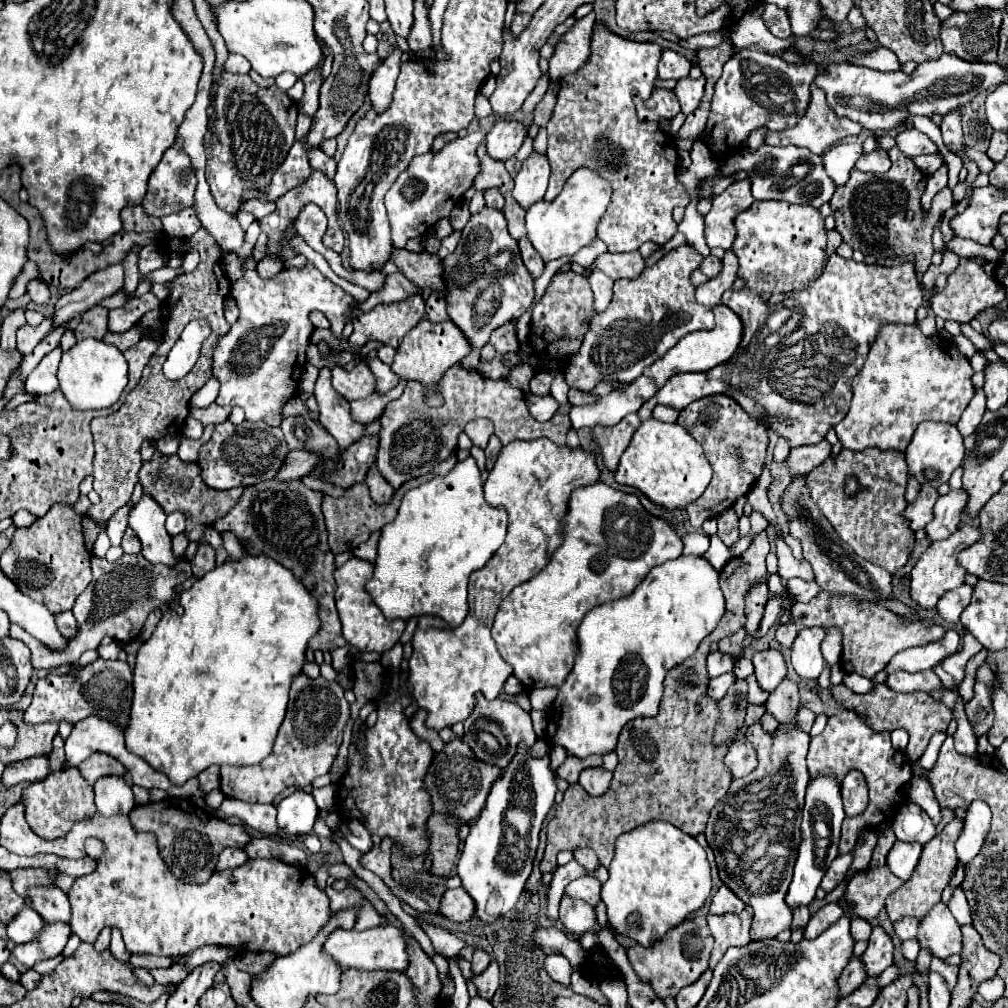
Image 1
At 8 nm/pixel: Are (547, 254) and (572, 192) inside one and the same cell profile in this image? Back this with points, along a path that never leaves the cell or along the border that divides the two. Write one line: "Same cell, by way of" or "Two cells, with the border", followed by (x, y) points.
Same cell, by way of (566, 225)

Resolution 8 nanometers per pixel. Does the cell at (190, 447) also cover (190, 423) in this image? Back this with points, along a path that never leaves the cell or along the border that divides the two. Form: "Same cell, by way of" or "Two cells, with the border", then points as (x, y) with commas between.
Two cells, with the border (182, 435), (187, 436), (188, 438), (193, 438), (194, 440), (199, 440), (199, 438), (203, 436), (203, 432), (205, 432), (206, 427)

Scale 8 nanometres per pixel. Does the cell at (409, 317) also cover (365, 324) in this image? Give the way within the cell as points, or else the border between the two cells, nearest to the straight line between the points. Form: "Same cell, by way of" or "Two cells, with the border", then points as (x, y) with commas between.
Same cell, by way of (388, 321)

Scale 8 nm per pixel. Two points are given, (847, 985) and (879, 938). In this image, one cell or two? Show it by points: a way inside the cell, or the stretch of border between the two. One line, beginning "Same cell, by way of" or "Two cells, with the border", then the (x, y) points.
Two cells, with the border (861, 957), (862, 963), (864, 963), (866, 968), (866, 977)

